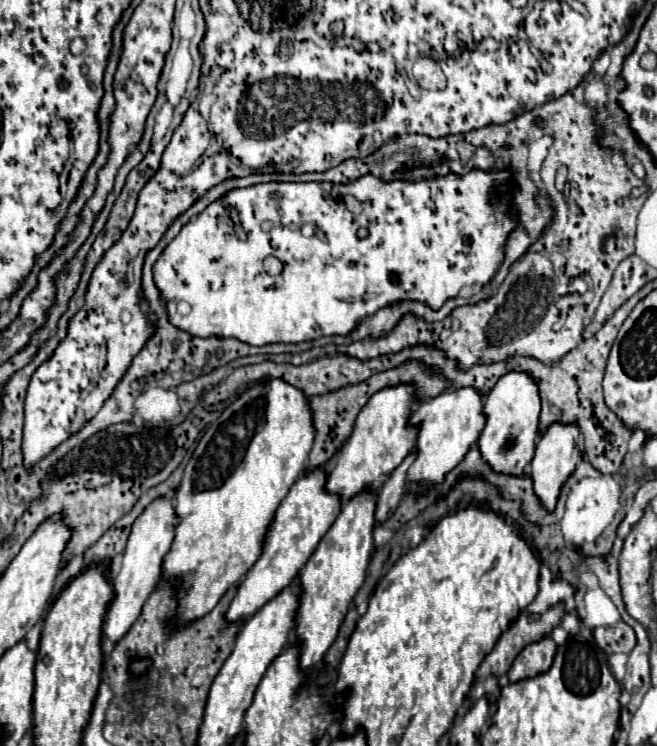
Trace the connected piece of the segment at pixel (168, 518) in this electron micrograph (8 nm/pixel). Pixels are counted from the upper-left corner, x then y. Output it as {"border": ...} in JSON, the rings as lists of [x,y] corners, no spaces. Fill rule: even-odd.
{"border":[[[159,498],[151,502],[145,512],[135,520],[133,530],[127,540],[127,548],[123,552],[123,562],[117,578],[113,580],[113,600],[107,606],[105,618],[103,618],[103,640],[109,640],[111,644],[117,644],[135,624],[139,618],[139,612],[147,600],[147,596],[157,588],[161,582],[161,560],[171,550],[173,544],[173,528],[179,520],[175,520],[173,502],[169,498]]]}

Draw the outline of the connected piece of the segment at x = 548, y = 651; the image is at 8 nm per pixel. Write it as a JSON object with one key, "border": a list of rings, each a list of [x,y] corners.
{"border":[[[545,636],[541,642],[537,644],[529,644],[513,662],[511,670],[507,672],[509,682],[519,682],[525,678],[535,678],[543,672],[547,672],[553,664],[557,652],[557,644]]]}

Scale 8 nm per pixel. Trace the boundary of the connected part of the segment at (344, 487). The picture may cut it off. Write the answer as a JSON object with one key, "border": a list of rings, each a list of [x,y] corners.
{"border":[[[395,386],[383,388],[371,396],[371,400],[359,412],[353,432],[339,450],[333,468],[329,470],[329,478],[325,482],[325,490],[329,494],[337,494],[341,502],[349,502],[363,490],[377,492],[391,476],[391,472],[411,454],[415,448],[415,428],[407,426],[407,416],[413,404],[413,388],[411,386]]]}

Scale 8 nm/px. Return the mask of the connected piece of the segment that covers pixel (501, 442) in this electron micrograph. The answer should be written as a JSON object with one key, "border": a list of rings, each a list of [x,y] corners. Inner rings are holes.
{"border":[[[509,372],[499,378],[483,406],[485,428],[477,440],[483,462],[497,474],[523,476],[533,460],[539,442],[539,392],[537,384],[525,372]]]}

